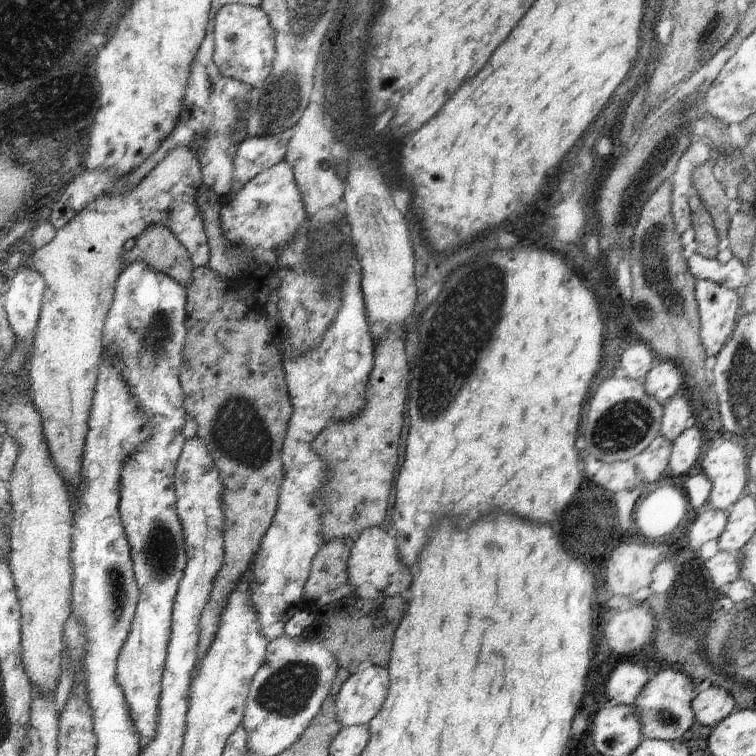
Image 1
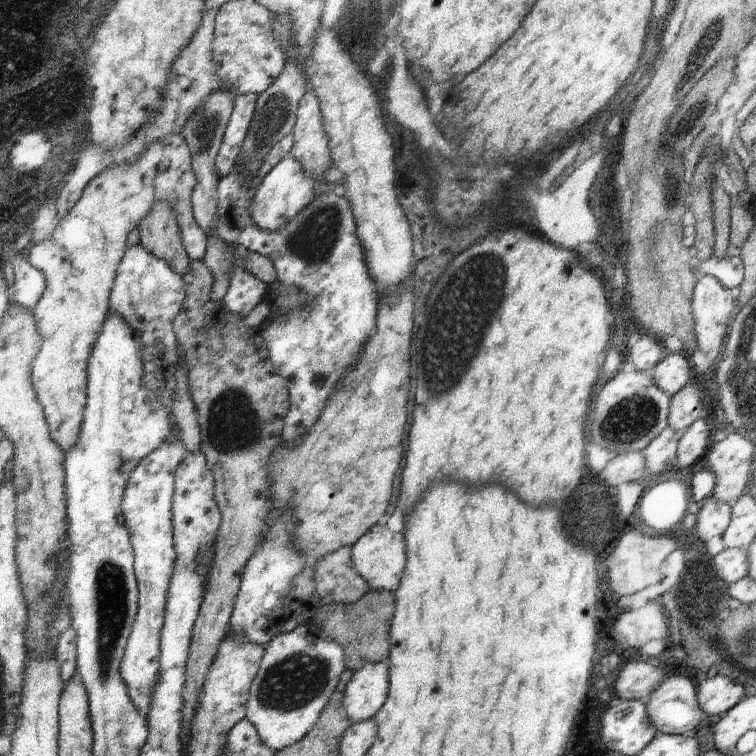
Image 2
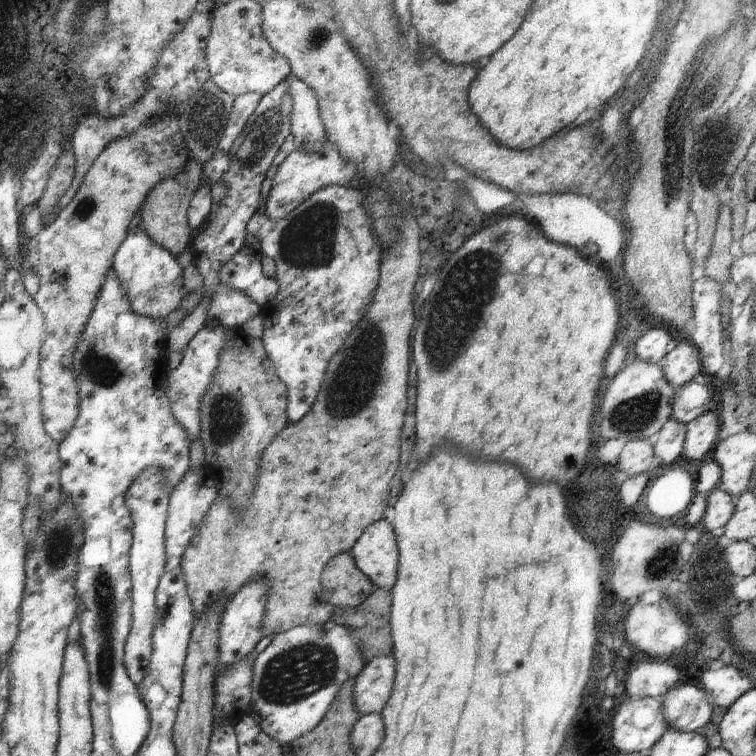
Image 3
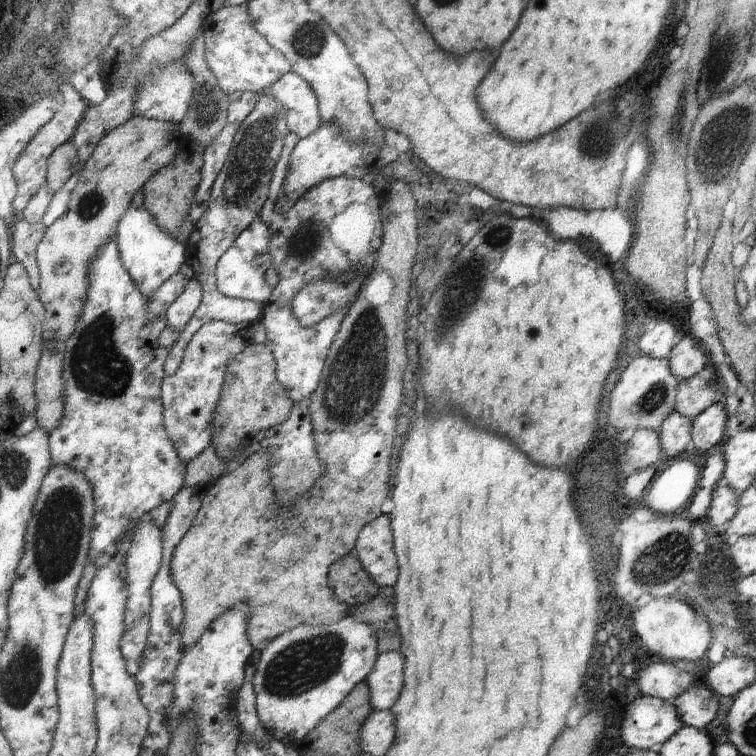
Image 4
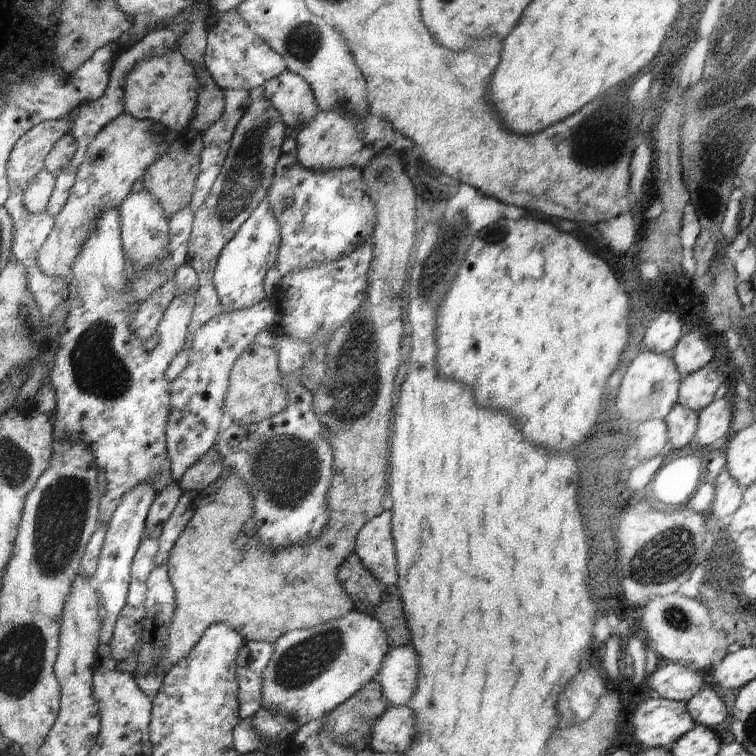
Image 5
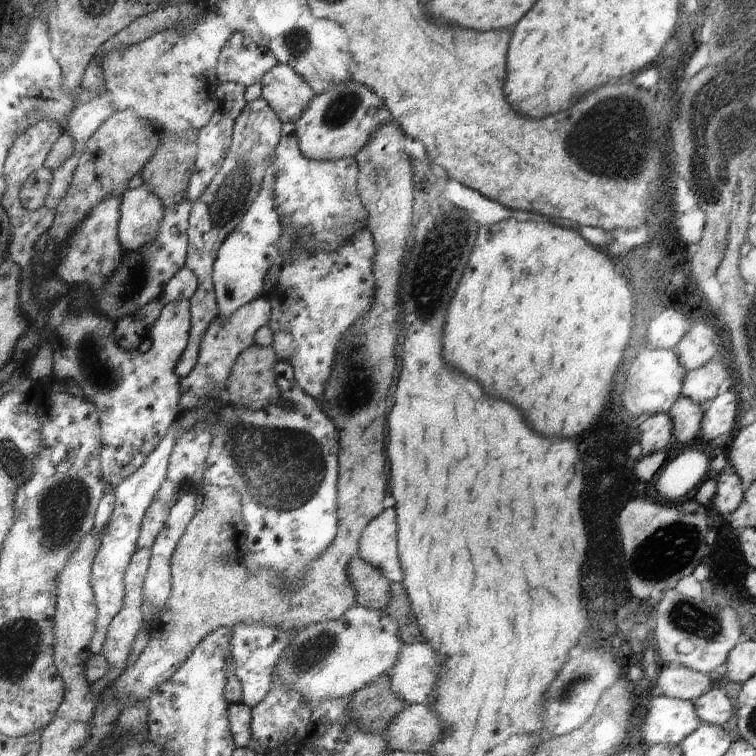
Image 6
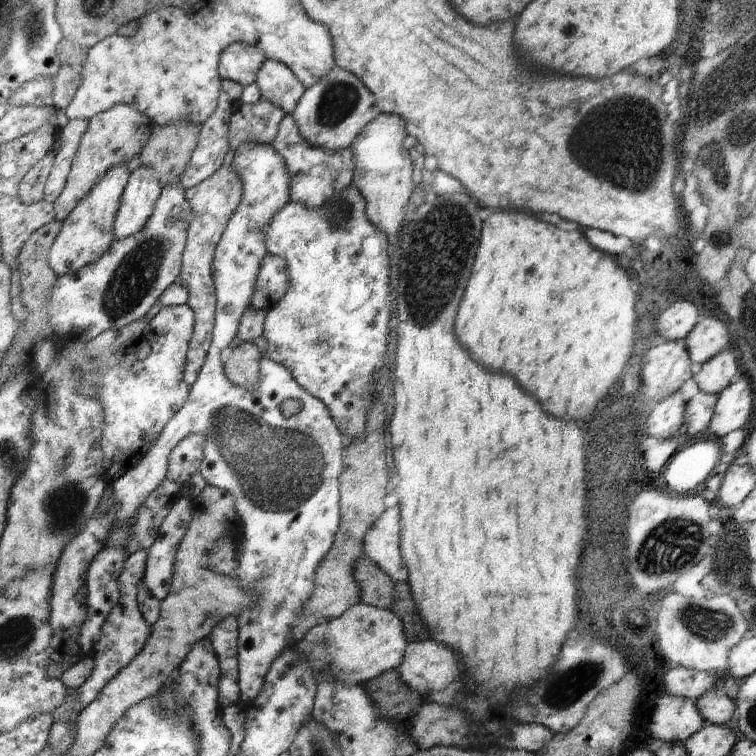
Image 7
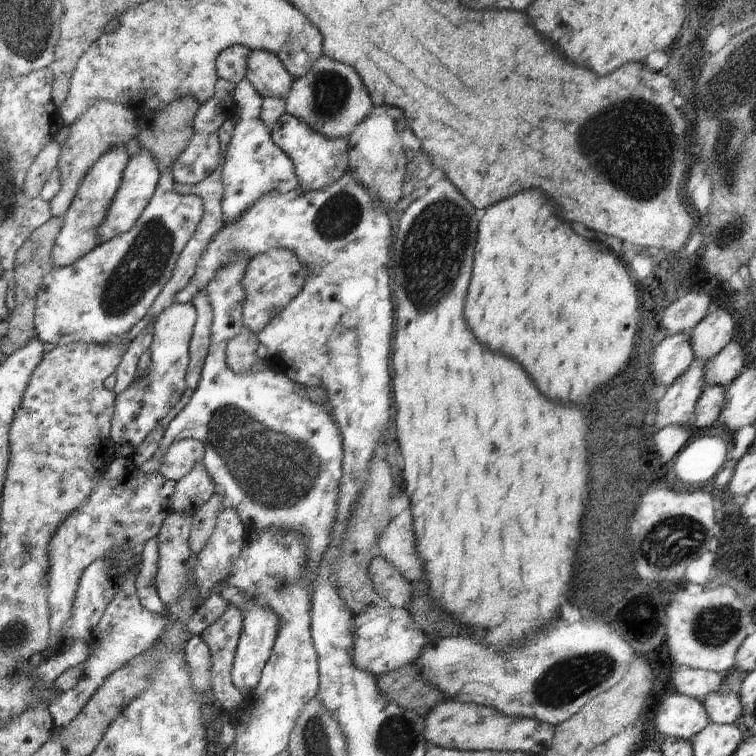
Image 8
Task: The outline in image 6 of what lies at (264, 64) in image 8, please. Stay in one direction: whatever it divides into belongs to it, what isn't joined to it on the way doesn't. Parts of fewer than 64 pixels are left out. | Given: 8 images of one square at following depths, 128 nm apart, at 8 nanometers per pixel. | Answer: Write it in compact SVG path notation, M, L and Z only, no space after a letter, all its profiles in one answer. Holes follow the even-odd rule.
M278 63L261 80L261 97L274 109L282 123L296 124L309 102L315 97L310 85L287 64Z

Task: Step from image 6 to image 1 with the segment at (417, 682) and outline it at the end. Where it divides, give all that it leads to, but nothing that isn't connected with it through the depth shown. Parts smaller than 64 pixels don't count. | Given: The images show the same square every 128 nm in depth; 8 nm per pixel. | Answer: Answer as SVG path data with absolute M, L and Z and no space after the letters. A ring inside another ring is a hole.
M370 664L351 674L337 692L335 715L343 727L367 725L380 712L387 697L389 672Z

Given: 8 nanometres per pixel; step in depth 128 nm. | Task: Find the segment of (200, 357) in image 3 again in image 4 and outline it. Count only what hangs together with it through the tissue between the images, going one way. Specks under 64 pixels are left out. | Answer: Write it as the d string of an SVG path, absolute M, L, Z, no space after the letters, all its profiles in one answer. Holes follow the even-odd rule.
M213 320L201 326L184 349L180 366L172 376L165 375L161 382L163 419L167 433L179 457L188 464L205 448L212 446L212 413L218 404L224 382L227 362L242 352L251 342L254 323L230 324Z

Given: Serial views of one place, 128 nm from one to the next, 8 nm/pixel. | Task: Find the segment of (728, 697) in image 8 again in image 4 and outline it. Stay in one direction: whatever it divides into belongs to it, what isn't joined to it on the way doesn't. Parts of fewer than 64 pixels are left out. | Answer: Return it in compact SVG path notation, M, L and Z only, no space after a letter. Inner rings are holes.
M692 685L678 698L672 700L684 725L705 730L705 726L716 718L718 695L704 686Z

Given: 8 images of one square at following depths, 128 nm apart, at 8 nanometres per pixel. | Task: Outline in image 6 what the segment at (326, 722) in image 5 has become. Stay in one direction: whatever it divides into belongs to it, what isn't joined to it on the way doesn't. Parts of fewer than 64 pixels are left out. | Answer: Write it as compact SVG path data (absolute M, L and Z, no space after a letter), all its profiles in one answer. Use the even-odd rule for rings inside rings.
M387 674L373 679L370 684L351 696L352 712L359 718L361 730L382 734L389 722L406 706L392 692Z

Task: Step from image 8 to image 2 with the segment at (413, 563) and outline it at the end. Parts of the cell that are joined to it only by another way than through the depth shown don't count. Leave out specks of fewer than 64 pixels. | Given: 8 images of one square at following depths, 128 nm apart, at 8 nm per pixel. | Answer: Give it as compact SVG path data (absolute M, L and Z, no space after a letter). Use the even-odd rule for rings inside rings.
M377 523L351 547L354 569L368 582L369 591L384 590L394 593L400 586L400 578L406 566L406 548L403 534L397 534L386 525Z

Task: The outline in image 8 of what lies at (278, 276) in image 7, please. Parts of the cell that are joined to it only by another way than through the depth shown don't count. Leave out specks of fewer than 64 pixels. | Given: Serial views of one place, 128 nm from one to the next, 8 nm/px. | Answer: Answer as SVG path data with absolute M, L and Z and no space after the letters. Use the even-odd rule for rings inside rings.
M272 249L253 256L242 280L245 290L243 323L246 330L259 333L272 320L272 316L279 313L300 292L304 277L308 274L295 253L286 249Z

